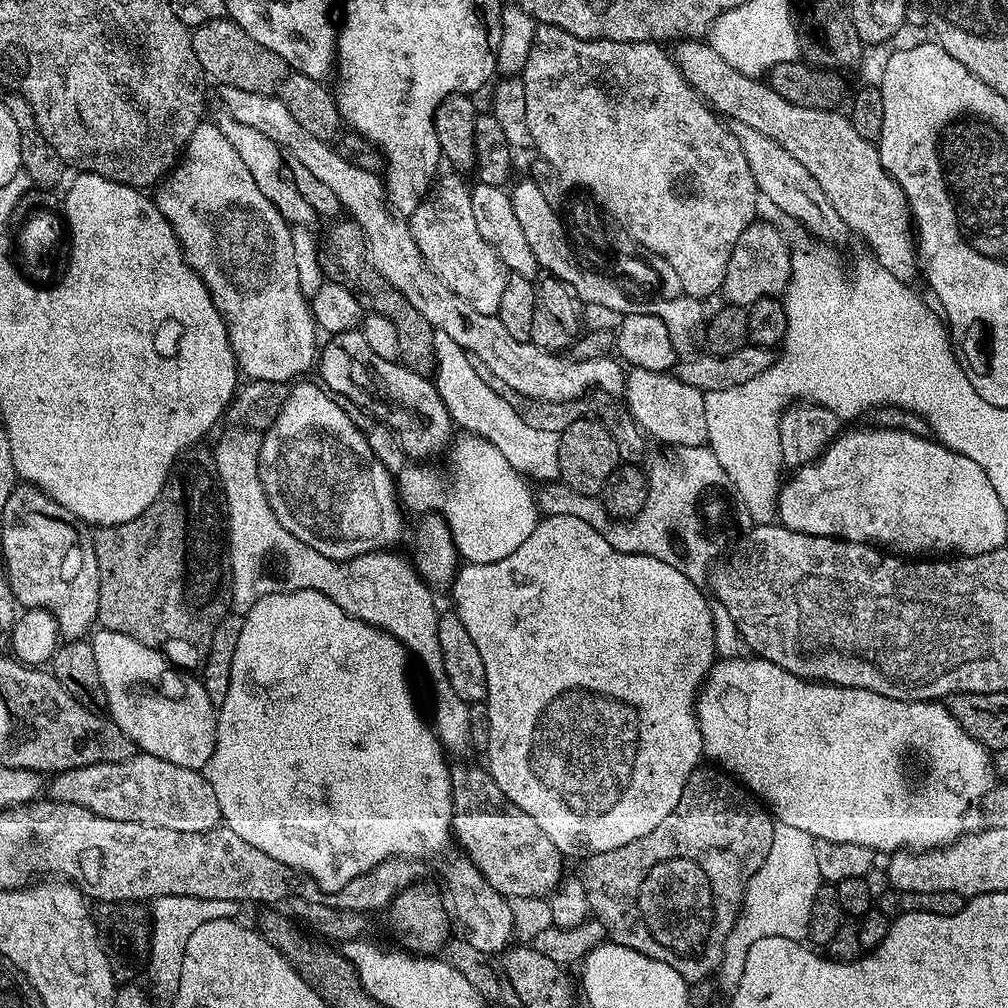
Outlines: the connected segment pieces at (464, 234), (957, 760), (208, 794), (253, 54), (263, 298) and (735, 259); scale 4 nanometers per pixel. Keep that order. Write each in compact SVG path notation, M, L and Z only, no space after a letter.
M451 175L445 180L440 178L435 181L434 187L412 212L410 222L432 222L432 240L420 238L417 244L422 244L422 258L426 258L434 274L438 274L438 278L442 278L442 282L446 282L454 294L466 298L466 302L470 302L478 314L494 316L502 302L502 290L506 290L510 273L486 238L478 234L474 210L470 210L472 194L469 185L464 185L459 175Z
M717 659L696 698L696 717L704 739L704 756L712 759L713 761L709 761L713 765L719 766L743 784L757 800L766 805L779 823L794 826L797 830L806 830L806 834L810 834L815 841L850 842L854 846L866 846L876 854L947 848L955 840L961 840L964 836L970 836L985 827L984 812L980 809L980 803L988 791L993 791L992 783L998 780L993 757L989 749L962 728L943 703L931 700L895 700L861 688L840 688L837 684L803 680L782 670L782 666L774 662L751 659Z
M133 755L130 760L113 764L95 764L85 768L70 769L59 773L58 780L64 787L67 803L89 808L102 818L114 818L122 822L142 822L150 826L162 826L166 830L205 832L221 823L218 800L214 796L209 777L194 768L174 766L157 756Z
M230 18L195 25L192 45L201 73L217 80L217 85L220 86L238 87L239 90L253 91L254 94L273 95L290 70L285 60L275 54L274 50L258 46L258 42L254 42L254 38L250 38L250 34L246 34L246 30L242 30L242 26L238 26Z
M201 122L196 125L194 134L190 134L188 144L184 148L178 163L173 167L167 179L155 189L154 199L158 210L166 218L166 222L170 222L170 226L174 230L181 248L184 249L186 262L196 271L198 278L202 278L206 290L210 290L210 298L214 302L214 306L224 315L226 330L230 338L230 346L234 350L237 369L243 375L245 372L245 377L248 380L265 380L266 382L278 384L291 381L291 376L300 376L303 372L310 371L311 368L313 371L314 365L318 360L318 340L316 344L318 327L315 318L312 316L312 306L309 297L306 294L304 297L304 292L306 293L305 285L301 284L298 278L298 266L294 262L292 228L284 220L282 214L271 204L270 199L262 194L262 190L258 190L258 185L254 183L254 178L250 178L250 170L246 170L246 164L242 162L242 158L238 158L238 154L234 151L234 146L230 146L230 142L227 141L226 136L222 134L220 128L215 123L207 124L207 122Z
M755 219L746 230L742 230L742 238L734 242L734 250L730 254L730 262L726 266L726 278L722 289L727 303L732 306L747 306L758 302L758 298L767 296L779 297L788 286L792 273L793 249L784 241L781 229L767 220Z

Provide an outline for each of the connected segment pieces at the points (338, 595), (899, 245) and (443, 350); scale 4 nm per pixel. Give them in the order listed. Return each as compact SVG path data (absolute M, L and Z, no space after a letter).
M235 426L228 427L229 429L221 436L218 444L213 447L213 456L215 458L215 466L218 470L222 504L224 507L224 520L226 523L226 551L229 555L229 572L232 576L232 596L230 606L236 612L239 609L246 609L260 594L278 594L279 592L293 592L294 590L318 590L322 594L326 594L326 598L333 600L338 606L342 606L342 610L346 610L346 614L350 614L354 618L358 618L362 622L372 625L373 628L380 628L383 632L388 632L394 639L400 641L405 649L413 657L420 659L420 664L424 667L424 672L428 675L428 680L432 683L432 716L430 715L430 723L436 737L439 738L441 745L449 753L454 752L456 757L464 758L472 752L472 743L470 742L470 710L468 705L462 698L458 698L458 694L454 694L450 682L444 673L442 666L442 646L438 646L438 622L440 621L441 609L436 608L436 600L432 597L433 589L425 584L420 573L416 571L415 563L407 555L399 556L396 550L381 550L379 552L367 552L361 556L355 556L349 560L335 560L334 558L326 558L326 554L318 554L318 550L314 550L314 546L306 546L306 542L298 542L298 538L294 538L294 534L290 534L290 530L286 530L286 526L282 526L276 521L274 510L270 510L268 499L266 498L265 488L262 486L260 476L260 448L262 442L261 433L255 432L252 429L237 428Z
M684 38L677 44L680 45L677 46L676 52L674 51L674 61L686 82L699 96L704 97L721 117L750 126L750 130L758 130L766 134L766 138L774 138L778 146L790 150L790 154L794 154L794 158L798 158L798 162L802 162L802 166L806 166L806 170L814 174L814 182L822 186L830 206L834 206L842 222L846 222L849 230L855 235L857 232L872 247L871 255L876 263L890 270L894 278L912 282L912 279L918 276L918 249L914 235L914 221L912 211L908 208L906 194L900 189L900 183L893 180L892 175L882 166L879 147L873 141L862 138L862 135L854 130L849 117L843 111L840 113L832 108L811 108L786 102L786 98L779 96L763 79L734 70L734 66L727 64L722 54L718 54L718 50L714 50L707 42L701 42L696 38Z
M433 331L432 338L436 355L434 383L446 410L452 415L453 425L496 446L499 453L506 458L506 462L510 462L510 466L514 466L514 470L518 470L521 476L529 481L559 481L559 435L528 426L523 415L519 411L516 413L515 406L507 400L509 397L499 396L491 388L493 385L482 375L473 357L469 356L462 346L458 346L454 338L437 331Z

